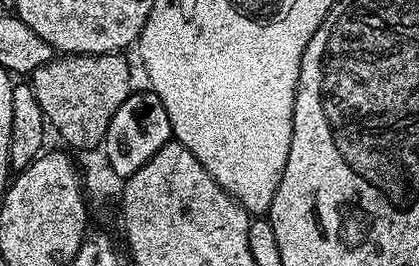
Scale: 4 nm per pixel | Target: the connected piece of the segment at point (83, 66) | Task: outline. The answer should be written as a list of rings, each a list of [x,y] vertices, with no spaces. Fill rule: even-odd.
[[[124,52],[57,55],[31,75],[35,99],[39,99],[39,107],[43,107],[46,122],[51,126],[52,132],[54,129],[70,145],[70,150],[93,149],[96,145],[98,148],[104,142],[112,116],[134,88],[133,77],[129,74],[129,61],[125,56]]]

